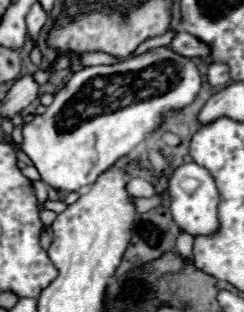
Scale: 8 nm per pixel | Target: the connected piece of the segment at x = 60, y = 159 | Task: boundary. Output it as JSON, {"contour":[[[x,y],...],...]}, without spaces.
{"contour":[[[167,46],[149,50],[137,58],[113,66],[81,68],[81,72],[75,72],[71,80],[55,94],[55,100],[51,106],[47,106],[45,114],[23,124],[23,142],[19,148],[31,158],[45,184],[55,190],[77,192],[79,188],[93,184],[97,176],[111,168],[119,158],[131,154],[145,134],[151,134],[159,126],[161,114],[165,110],[181,110],[191,104],[199,88],[201,76],[197,66]]]}

